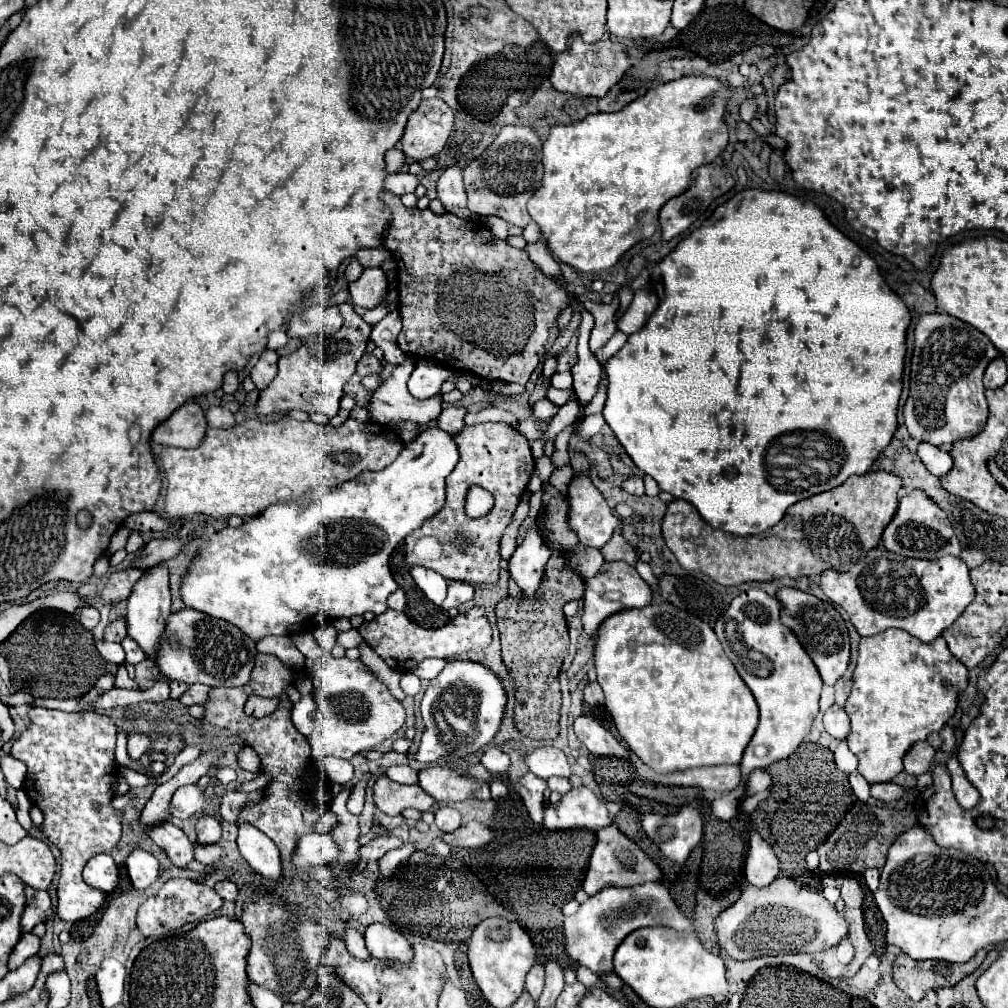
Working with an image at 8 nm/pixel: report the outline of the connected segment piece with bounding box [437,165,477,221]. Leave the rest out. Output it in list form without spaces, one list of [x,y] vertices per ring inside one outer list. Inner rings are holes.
[[[447,167],[445,173],[437,181],[437,199],[445,205],[449,213],[455,213],[461,219],[475,221],[477,215],[473,215],[467,209],[467,195],[463,187],[463,173],[459,167]]]

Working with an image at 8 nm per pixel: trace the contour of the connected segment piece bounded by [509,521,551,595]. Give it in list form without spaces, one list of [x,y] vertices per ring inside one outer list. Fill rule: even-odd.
[[[537,521],[529,523],[529,529],[521,545],[517,545],[513,557],[509,559],[509,573],[513,575],[515,583],[521,587],[523,595],[533,595],[537,591],[549,557],[551,557],[551,547],[541,535]]]

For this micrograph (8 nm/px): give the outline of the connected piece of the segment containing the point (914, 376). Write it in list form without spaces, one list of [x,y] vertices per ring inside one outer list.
[[[947,313],[923,315],[915,327],[915,349],[911,357],[911,381],[909,381],[911,387],[909,399],[903,407],[905,427],[909,429],[909,435],[917,441],[925,441],[935,447],[975,437],[985,427],[987,421],[987,401],[981,379],[987,365],[999,355],[1001,353],[995,349],[995,345],[975,327],[959,319],[953,319]]]

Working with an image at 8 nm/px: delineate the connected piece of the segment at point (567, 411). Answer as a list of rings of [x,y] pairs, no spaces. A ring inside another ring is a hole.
[[[569,401],[569,403],[565,403],[565,405],[559,409],[559,413],[557,413],[557,415],[549,421],[549,425],[547,425],[547,431],[553,433],[553,435],[551,435],[553,441],[557,439],[557,435],[559,435],[565,427],[569,427],[571,423],[577,421],[579,411],[581,411],[581,407],[579,407],[577,401]]]

